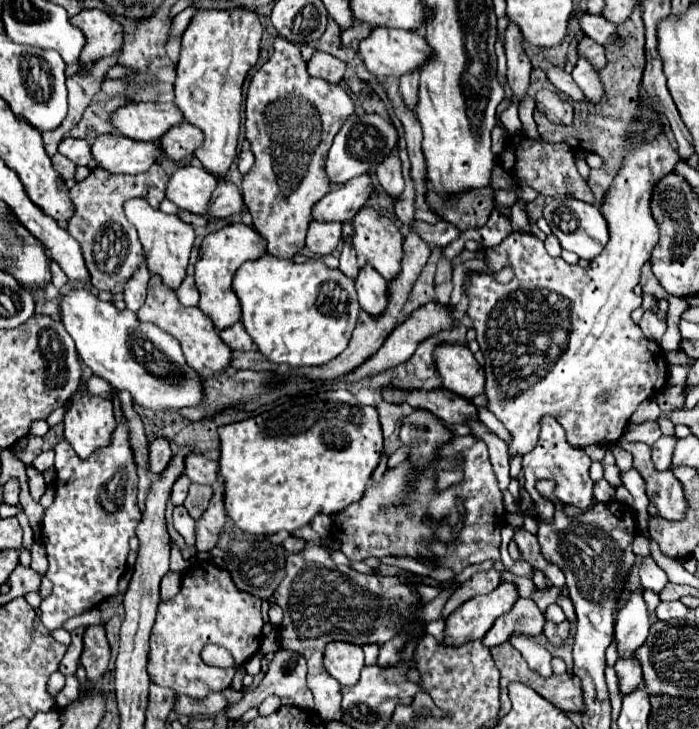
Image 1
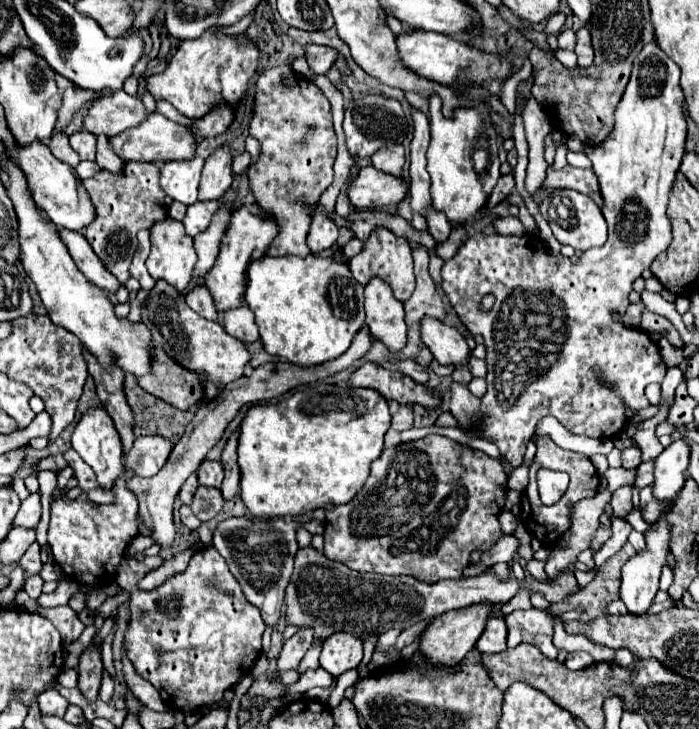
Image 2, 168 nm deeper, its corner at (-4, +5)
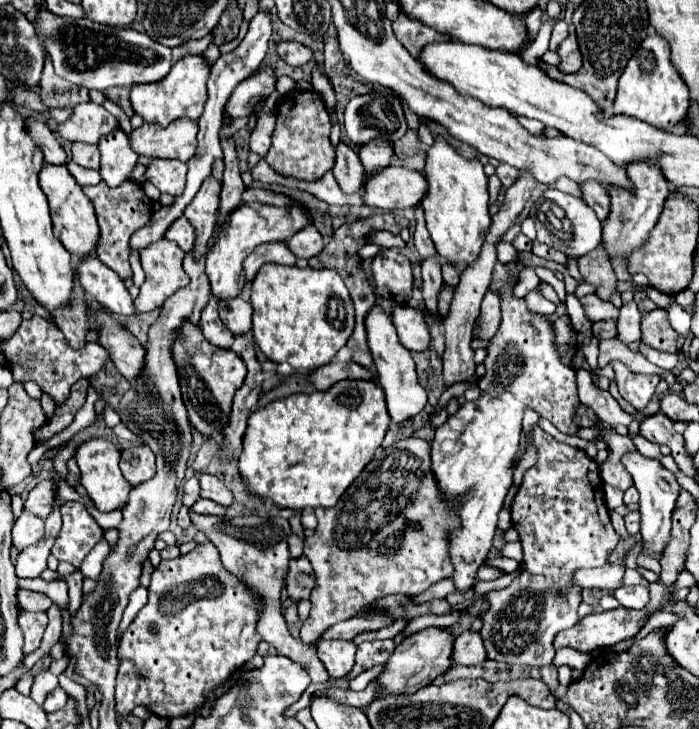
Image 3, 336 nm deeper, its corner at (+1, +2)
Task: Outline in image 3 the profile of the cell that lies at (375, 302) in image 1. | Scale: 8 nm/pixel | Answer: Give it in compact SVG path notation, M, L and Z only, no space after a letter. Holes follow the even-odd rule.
M373 306L371 308L371 312L367 314L367 320L365 320L365 326L367 326L369 350L373 354L373 362L375 362L377 374L379 374L379 384L385 390L385 396L387 396L389 414L391 414L393 422L403 424L405 420L411 420L413 416L417 416L425 408L427 392L417 380L415 362L411 358L411 352L405 346L399 344L397 330L395 330L391 318L383 312L381 306Z

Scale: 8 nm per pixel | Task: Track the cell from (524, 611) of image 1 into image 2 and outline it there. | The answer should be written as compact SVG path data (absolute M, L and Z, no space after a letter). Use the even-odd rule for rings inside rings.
M492 617L486 623L486 629L478 639L476 647L482 653L500 653L506 649L506 623L502 617Z

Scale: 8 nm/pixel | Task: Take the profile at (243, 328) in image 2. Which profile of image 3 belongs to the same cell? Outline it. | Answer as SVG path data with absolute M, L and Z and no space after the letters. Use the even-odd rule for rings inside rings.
M233 298L233 300L221 300L219 302L219 316L223 324L233 332L251 332L252 329L251 302L245 298Z

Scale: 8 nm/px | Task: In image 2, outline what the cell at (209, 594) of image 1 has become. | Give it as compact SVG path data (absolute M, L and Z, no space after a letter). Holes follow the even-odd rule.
M214 545L198 549L186 571L176 573L160 587L152 591L134 591L130 597L130 615L124 641L136 673L158 689L168 707L182 713L192 713L196 707L222 701L224 691L232 689L244 675L248 675L260 655L264 633L262 615L250 601L246 601L238 581L234 581L234 575Z

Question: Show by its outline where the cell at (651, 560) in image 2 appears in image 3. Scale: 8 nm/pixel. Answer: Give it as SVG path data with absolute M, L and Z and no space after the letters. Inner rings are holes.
M633 450L633 452L627 452L623 458L621 458L623 466L627 468L627 472L631 474L633 482L635 482L635 488L639 492L639 512L641 512L641 538L645 540L645 548L643 552L649 554L649 556L655 556L655 558L661 558L663 554L663 548L669 540L669 530L671 530L671 512L675 508L675 500L679 496L679 484L675 480L675 476L665 470L661 466L659 460L653 460L653 458L647 458L643 456L641 452Z

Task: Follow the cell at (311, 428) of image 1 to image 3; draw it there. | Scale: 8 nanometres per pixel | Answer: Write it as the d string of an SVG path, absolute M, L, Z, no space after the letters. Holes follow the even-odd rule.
M341 380L325 392L291 394L275 400L249 416L239 458L241 476L251 492L261 498L271 498L273 504L281 508L331 508L363 472L365 464L375 458L389 428L389 420L383 388L373 380Z

